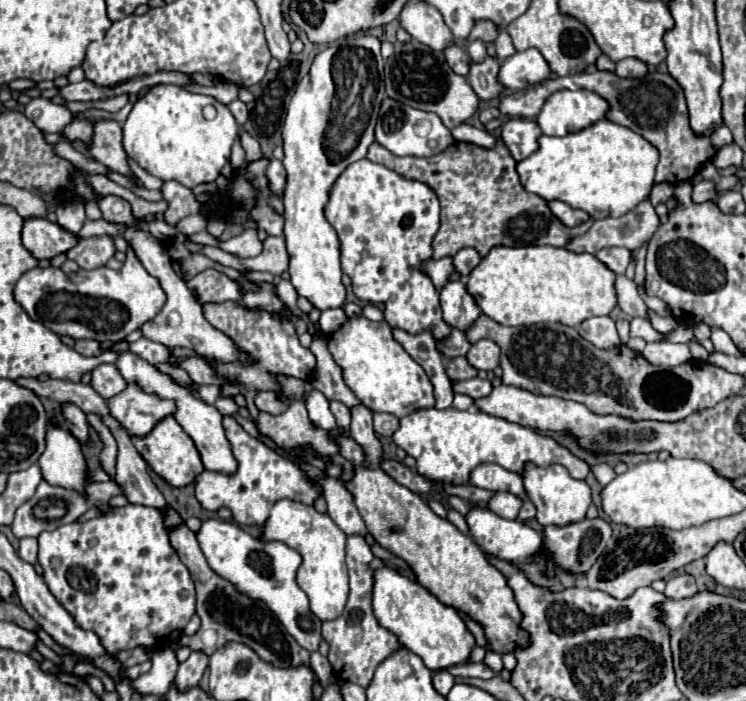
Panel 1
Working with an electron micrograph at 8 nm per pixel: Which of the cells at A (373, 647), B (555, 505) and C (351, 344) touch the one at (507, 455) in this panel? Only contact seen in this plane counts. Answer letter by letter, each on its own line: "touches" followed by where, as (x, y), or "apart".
A: apart
B: touches (552, 466)
C: touches (416, 410)

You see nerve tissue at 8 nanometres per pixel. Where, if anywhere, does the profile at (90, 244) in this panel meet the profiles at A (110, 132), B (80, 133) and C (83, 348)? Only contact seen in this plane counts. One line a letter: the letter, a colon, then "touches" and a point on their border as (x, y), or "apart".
A: apart
B: apart
C: apart

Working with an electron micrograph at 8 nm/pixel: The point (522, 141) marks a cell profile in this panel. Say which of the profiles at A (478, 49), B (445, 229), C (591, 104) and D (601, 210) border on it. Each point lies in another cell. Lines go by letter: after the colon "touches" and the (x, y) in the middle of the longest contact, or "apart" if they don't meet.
A: apart
B: touches (507, 148)
C: touches (537, 125)
D: touches (534, 150)

